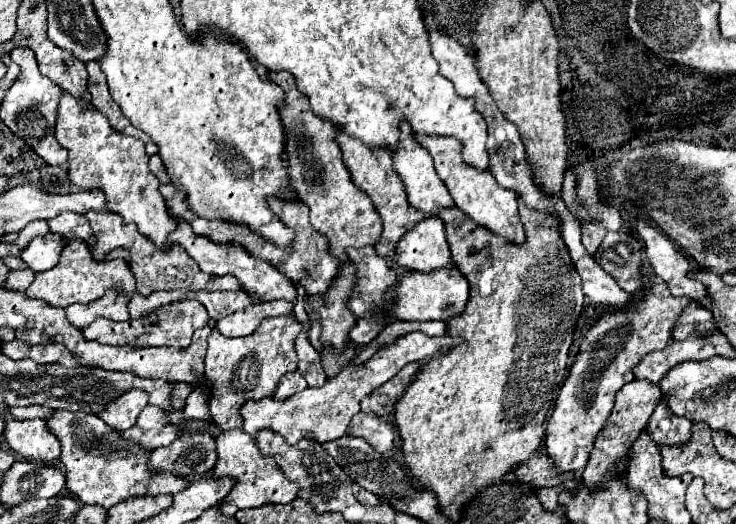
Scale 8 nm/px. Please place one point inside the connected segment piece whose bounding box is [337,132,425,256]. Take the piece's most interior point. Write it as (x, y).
(372, 170)

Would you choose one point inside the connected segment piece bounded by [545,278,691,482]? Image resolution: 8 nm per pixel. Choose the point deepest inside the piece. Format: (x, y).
(617, 343)

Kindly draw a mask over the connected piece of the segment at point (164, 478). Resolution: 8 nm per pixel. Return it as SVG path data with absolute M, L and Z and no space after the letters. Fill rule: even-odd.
M57 410L47 420L49 430L61 442L61 462L65 464L67 488L83 502L111 508L131 496L159 496L177 494L187 482L173 474L153 474L145 468L149 452L137 448L129 440L121 440L119 432L109 428L99 416L87 412L61 412Z

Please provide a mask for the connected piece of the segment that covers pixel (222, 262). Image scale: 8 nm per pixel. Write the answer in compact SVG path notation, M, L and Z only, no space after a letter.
M179 220L179 226L177 230L169 236L171 242L177 242L181 244L189 256L199 264L199 268L207 274L215 274L215 276L225 276L225 274L231 274L235 276L239 282L241 282L241 288L243 292L247 294L255 294L259 296L261 300L287 300L287 302L293 302L297 298L297 288L295 284L287 278L287 276L281 276L281 272L277 272L267 260L257 260L253 256L249 256L245 252L245 248L241 246L229 246L229 244L215 244L211 242L209 238L205 236L199 236L191 230L191 226L185 222L185 220Z

